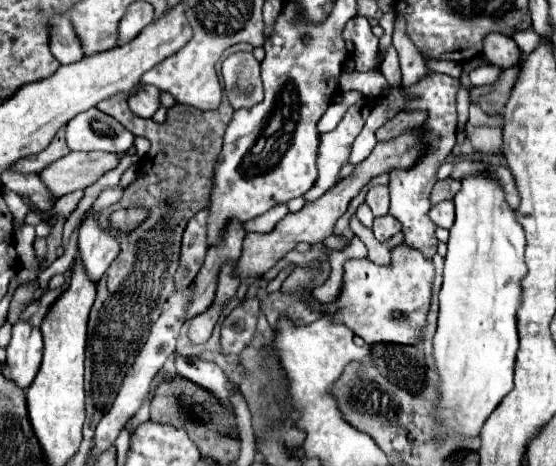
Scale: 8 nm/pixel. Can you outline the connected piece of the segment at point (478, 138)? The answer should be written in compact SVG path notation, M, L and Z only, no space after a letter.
M473 128L469 132L469 140L473 142L475 148L483 152L499 150L503 144L503 132L501 128Z

